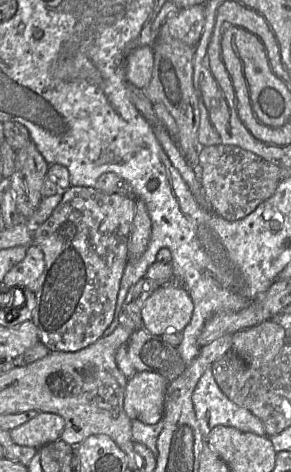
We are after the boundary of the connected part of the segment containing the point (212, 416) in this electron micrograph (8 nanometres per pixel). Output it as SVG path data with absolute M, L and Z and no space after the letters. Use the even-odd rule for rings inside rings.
M211 366L207 367L200 377L192 394L192 402L204 438L218 425L266 436L260 419L249 410L235 404L221 391Z

